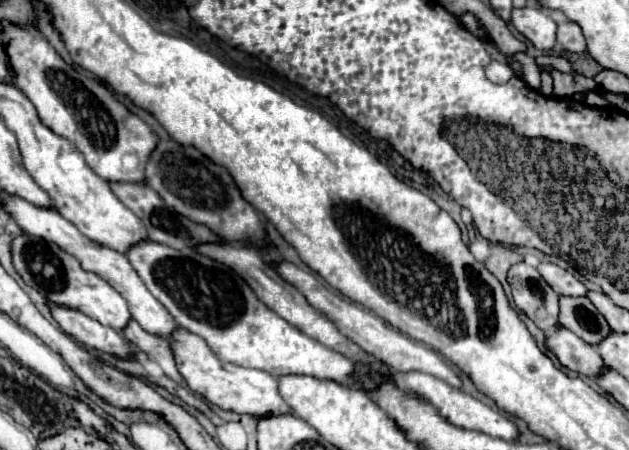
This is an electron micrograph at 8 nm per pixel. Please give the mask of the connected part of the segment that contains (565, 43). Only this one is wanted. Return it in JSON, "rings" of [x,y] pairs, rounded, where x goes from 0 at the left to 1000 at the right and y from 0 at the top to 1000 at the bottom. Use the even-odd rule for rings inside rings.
{"rings":[[[890,49],[884,67],[884,93],[900,111],[900,116],[932,116],[932,89],[922,71],[919,53]]]}

